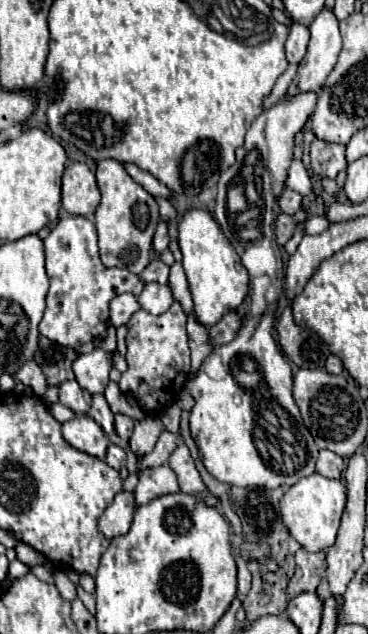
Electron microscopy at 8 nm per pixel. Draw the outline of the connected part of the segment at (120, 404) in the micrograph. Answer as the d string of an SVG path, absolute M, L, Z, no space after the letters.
M111 380L108 382L104 396L106 396L106 400L108 400L108 404L110 404L110 408L112 408L114 412L128 414L128 416L134 418L136 422L144 418L144 412L136 412L136 410L126 402L126 396L122 396L122 392L120 392L120 388L118 388L116 382Z

